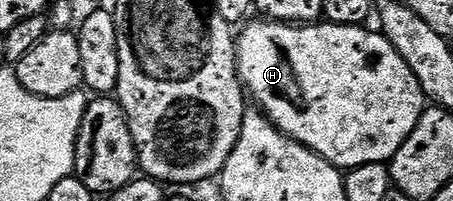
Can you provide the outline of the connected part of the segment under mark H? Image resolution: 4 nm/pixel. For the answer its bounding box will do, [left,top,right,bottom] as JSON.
[235,18,425,170]

